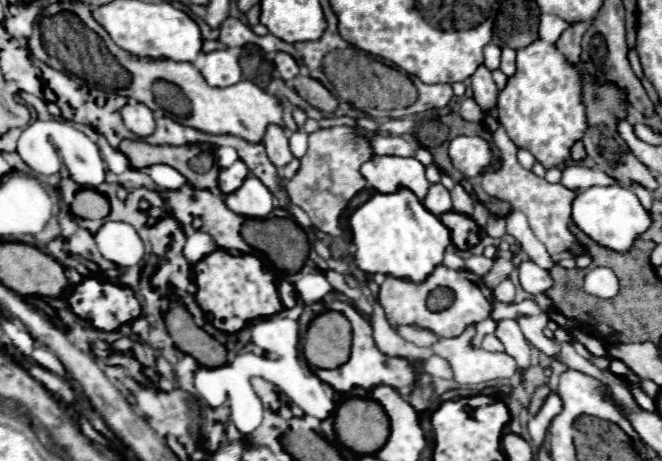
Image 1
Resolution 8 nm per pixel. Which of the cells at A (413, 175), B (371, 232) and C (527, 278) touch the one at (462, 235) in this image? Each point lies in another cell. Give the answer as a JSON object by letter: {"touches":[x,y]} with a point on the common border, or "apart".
{"A":"apart","B":{"touches":[447,228]},"C":"apart"}

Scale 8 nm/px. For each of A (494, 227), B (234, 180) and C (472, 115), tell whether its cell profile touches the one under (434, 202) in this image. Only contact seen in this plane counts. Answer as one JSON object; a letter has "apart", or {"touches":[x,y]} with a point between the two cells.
{"A":"apart","B":"apart","C":"apart"}

